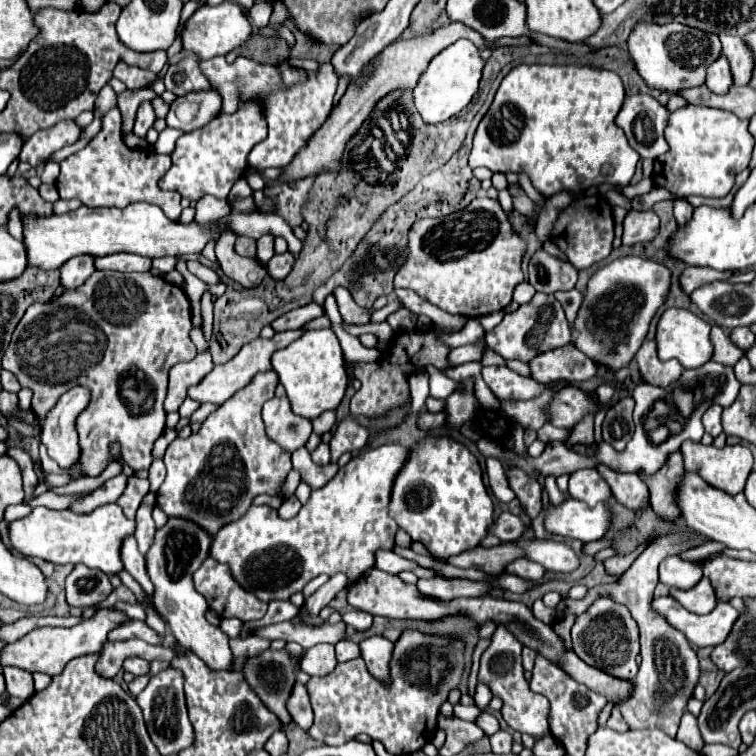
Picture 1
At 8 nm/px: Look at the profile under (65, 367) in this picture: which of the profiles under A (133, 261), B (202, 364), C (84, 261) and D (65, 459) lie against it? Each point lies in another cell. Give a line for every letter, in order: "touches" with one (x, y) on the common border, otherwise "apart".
A: touches (121, 270)
B: touches (167, 380)
C: touches (82, 283)
D: touches (77, 414)

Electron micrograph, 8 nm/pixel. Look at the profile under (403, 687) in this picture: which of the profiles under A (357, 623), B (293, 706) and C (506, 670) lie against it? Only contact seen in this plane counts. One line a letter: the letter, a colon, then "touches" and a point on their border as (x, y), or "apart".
A: apart
B: touches (311, 706)
C: apart

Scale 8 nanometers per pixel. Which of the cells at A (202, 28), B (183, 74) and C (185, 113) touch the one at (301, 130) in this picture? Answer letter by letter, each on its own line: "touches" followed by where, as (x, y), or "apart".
A: touches (212, 57)
B: touches (203, 74)
C: touches (220, 97)

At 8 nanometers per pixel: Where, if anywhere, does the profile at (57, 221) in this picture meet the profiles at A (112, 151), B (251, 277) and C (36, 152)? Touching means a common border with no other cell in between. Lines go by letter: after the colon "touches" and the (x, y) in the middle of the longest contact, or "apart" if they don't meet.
A: touches (134, 202)
B: touches (221, 236)
C: apart

